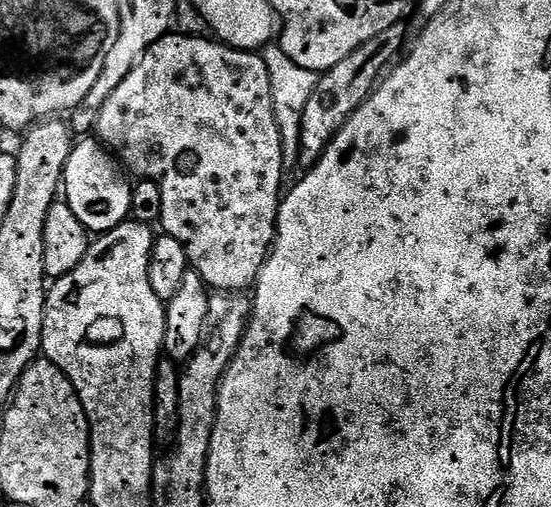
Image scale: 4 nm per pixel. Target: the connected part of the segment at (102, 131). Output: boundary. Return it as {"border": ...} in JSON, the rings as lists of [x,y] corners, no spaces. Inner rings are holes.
{"border":[[[176,31],[170,32],[168,35],[159,38],[159,40],[155,42],[153,46],[143,54],[143,56],[141,56],[141,62],[133,68],[131,75],[127,75],[127,79],[123,79],[123,83],[121,83],[119,87],[111,93],[111,99],[107,99],[107,103],[103,105],[103,111],[99,111],[99,119],[95,126],[96,140],[100,141],[106,149],[110,150],[114,158],[116,158],[116,160],[120,162],[120,164],[124,166],[124,168],[128,170],[134,178],[153,181],[159,187],[159,191],[163,191],[165,210],[161,212],[161,220],[159,222],[160,228],[165,228],[162,230],[164,230],[168,236],[179,239],[179,243],[183,243],[183,251],[187,251],[187,259],[189,260],[192,272],[201,276],[201,278],[205,280],[206,285],[209,286],[210,290],[220,291],[223,293],[245,291],[245,288],[247,288],[248,285],[249,288],[256,286],[257,276],[260,275],[261,269],[265,265],[266,259],[269,257],[269,251],[273,248],[273,241],[277,237],[277,213],[281,210],[281,198],[283,196],[283,188],[281,189],[281,184],[285,181],[285,156],[287,156],[287,150],[283,140],[283,125],[282,122],[277,120],[275,100],[273,101],[275,90],[273,88],[273,78],[271,76],[271,65],[268,60],[265,62],[261,56],[262,54],[257,51],[250,51],[248,49],[232,49],[231,46],[216,39],[210,39],[205,35],[186,35]]]}

